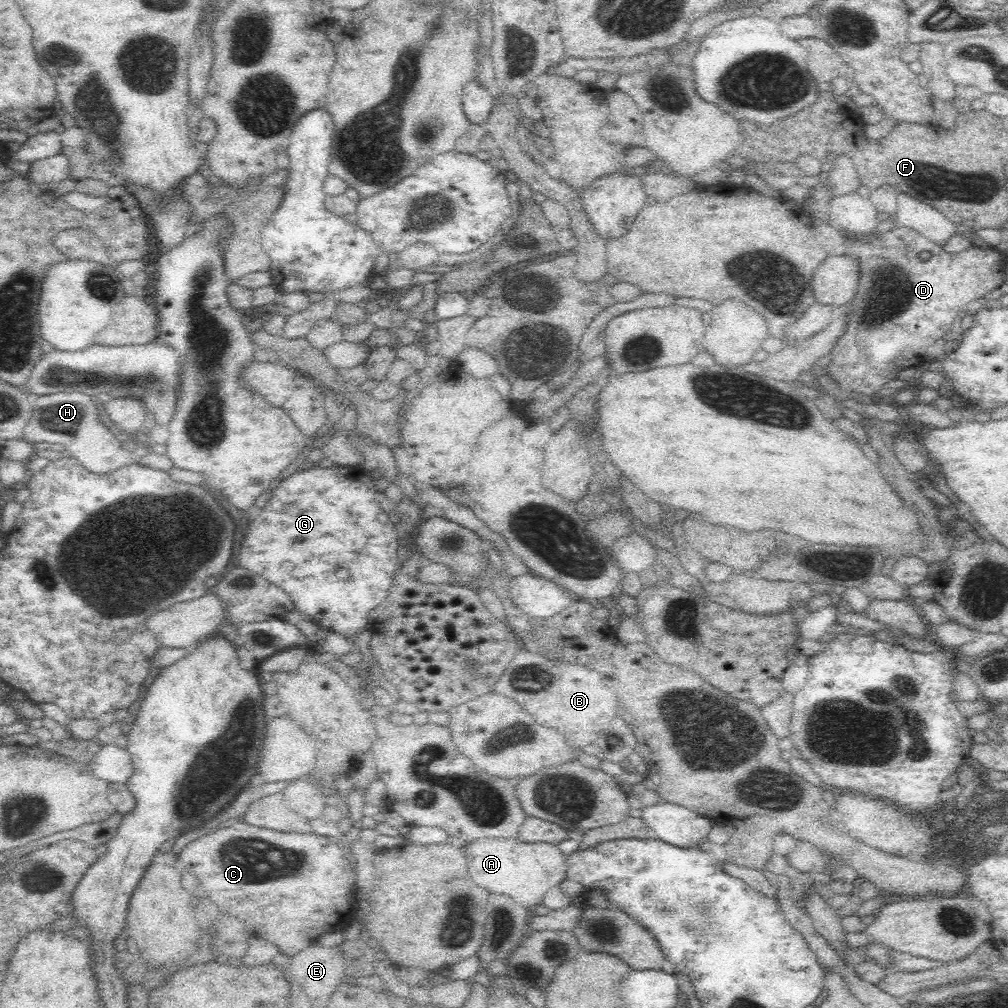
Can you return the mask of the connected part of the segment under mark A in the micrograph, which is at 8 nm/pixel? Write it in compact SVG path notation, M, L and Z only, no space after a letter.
M482 838L474 844L466 846L468 856L468 872L472 880L498 894L506 894L514 898L514 902L531 909L540 905L549 888L567 878L566 855L558 850L556 844L546 842L516 842L510 840L498 840L498 838Z

